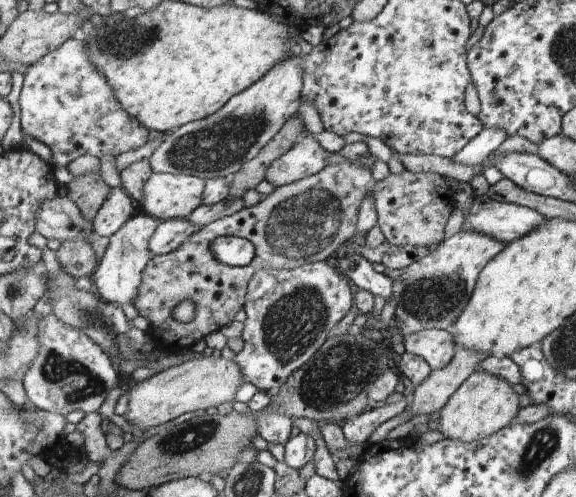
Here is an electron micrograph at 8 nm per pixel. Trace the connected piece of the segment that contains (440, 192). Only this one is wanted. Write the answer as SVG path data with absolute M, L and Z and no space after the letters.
M414 173L390 174L386 180L374 181L369 191L379 218L379 226L387 242L395 246L426 247L439 245L446 238L446 224L454 212L454 190L444 175Z

